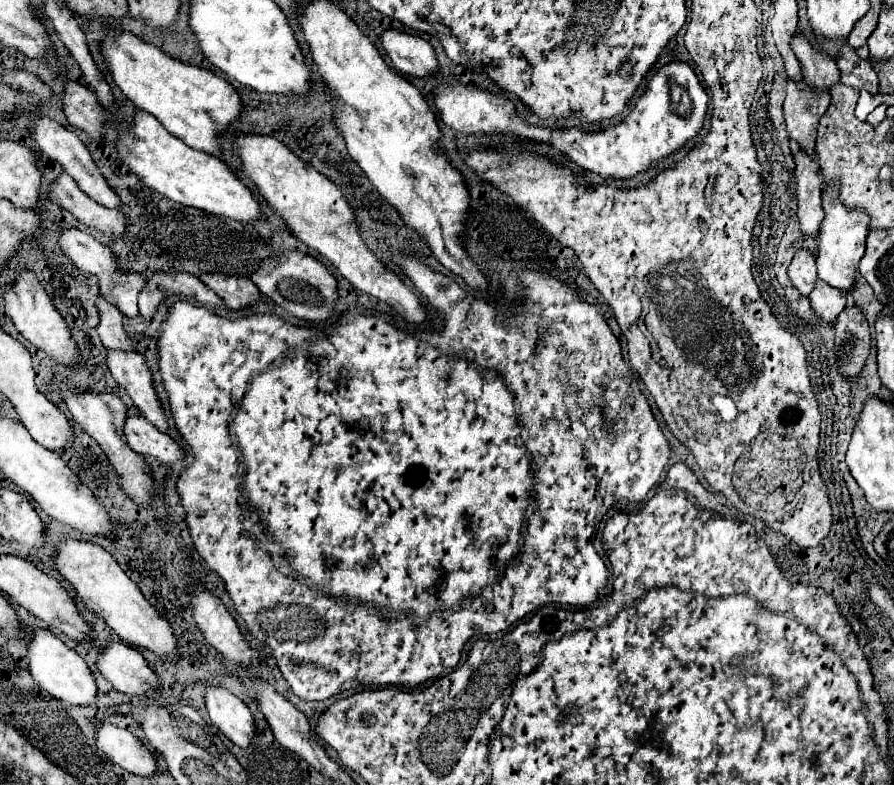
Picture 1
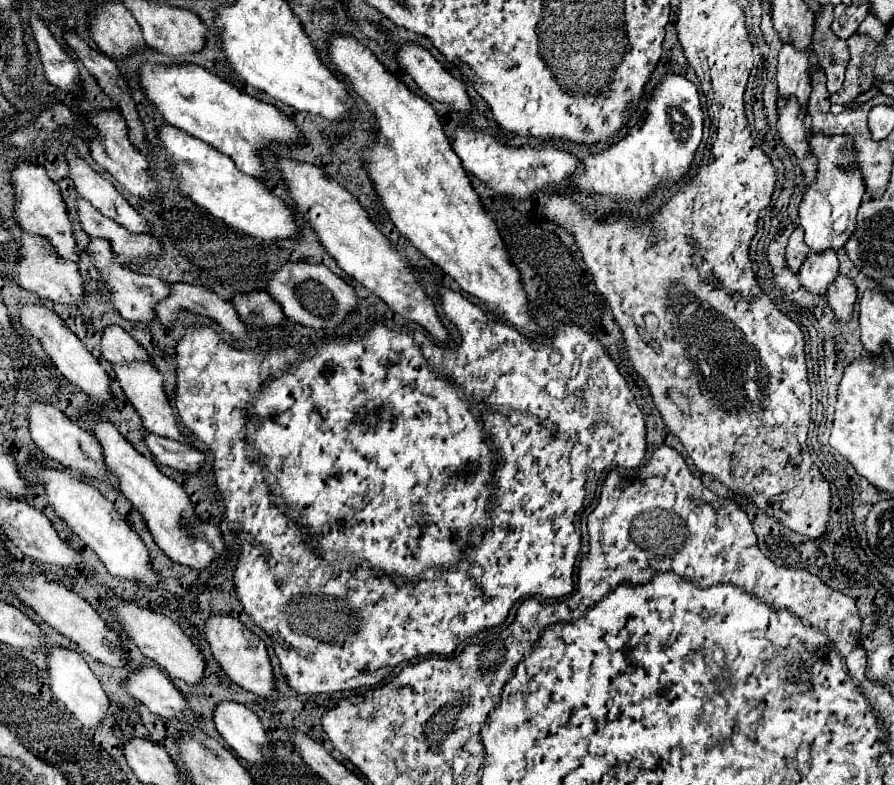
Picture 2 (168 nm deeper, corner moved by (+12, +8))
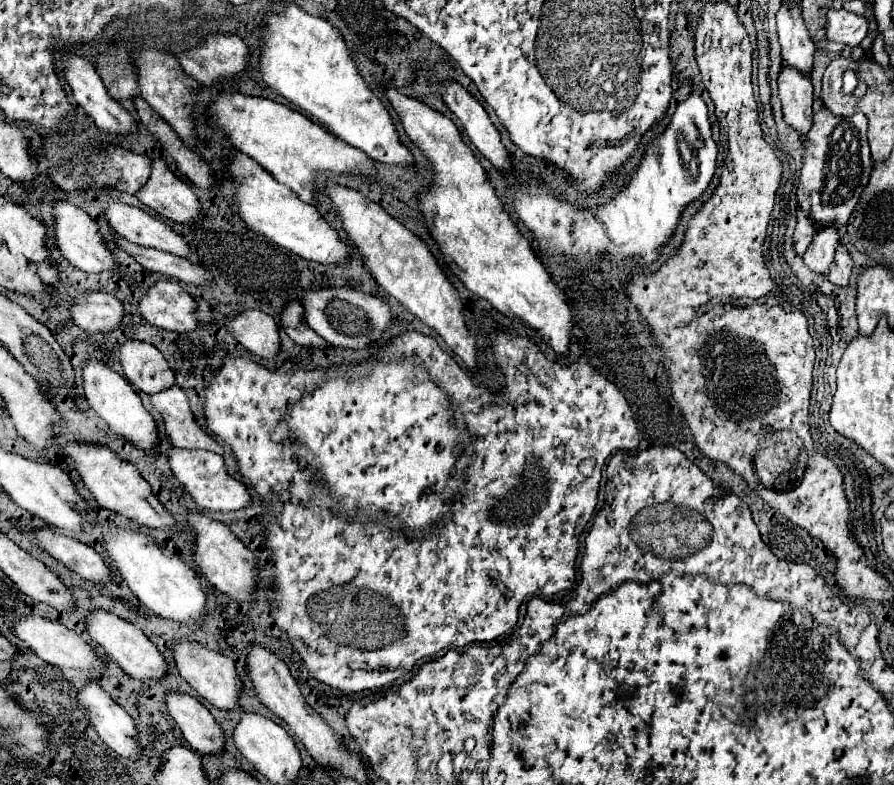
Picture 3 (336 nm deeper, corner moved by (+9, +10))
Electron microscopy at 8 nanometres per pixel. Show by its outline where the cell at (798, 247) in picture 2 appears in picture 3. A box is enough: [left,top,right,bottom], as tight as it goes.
[794,210,816,256]

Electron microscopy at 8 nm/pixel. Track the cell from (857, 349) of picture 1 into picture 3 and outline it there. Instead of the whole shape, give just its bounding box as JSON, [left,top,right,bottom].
[828,244,852,288]

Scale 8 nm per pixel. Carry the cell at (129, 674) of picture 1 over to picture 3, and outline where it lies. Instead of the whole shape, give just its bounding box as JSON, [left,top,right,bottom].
[164,690,224,754]

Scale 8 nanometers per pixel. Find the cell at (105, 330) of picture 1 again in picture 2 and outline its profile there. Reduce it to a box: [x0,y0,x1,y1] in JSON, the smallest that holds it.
[101,326,151,364]

